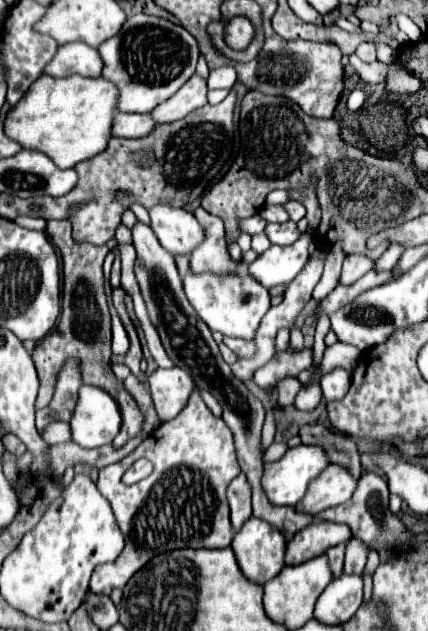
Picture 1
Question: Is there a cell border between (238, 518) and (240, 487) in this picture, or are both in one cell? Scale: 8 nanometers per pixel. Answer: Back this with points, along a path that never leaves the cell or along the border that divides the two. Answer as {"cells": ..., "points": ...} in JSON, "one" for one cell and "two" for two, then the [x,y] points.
{"cells":"one","points":[[244,503]]}

